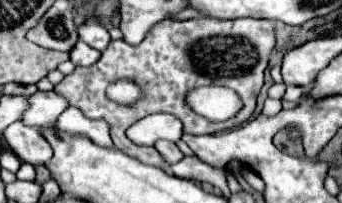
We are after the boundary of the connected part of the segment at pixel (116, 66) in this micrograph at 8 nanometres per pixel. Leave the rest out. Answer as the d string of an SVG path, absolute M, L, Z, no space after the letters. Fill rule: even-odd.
M193 18L193 20L167 20L159 22L155 30L139 44L129 46L123 40L111 40L103 50L101 58L89 68L75 68L69 76L63 78L61 84L55 86L57 94L63 94L71 106L79 108L87 118L103 118L111 126L113 144L139 158L145 164L157 168L169 168L169 162L149 146L133 144L125 130L137 120L155 114L167 112L177 116L183 122L185 134L215 134L219 130L231 130L249 120L255 110L257 94L263 86L263 72L269 62L269 54L275 46L275 22L273 20L255 20L255 18L237 18L237 20L217 20L217 18ZM115 78L131 78L143 90L143 102L135 106L119 106L105 98L103 88L107 82ZM205 84L221 84L235 90L243 102L243 108L237 116L225 122L211 122L193 114L187 106L185 96L189 90L205 86Z

